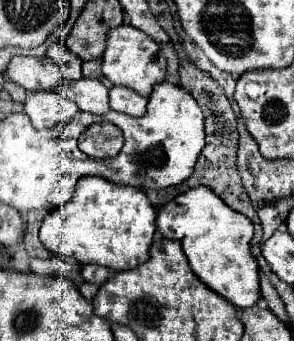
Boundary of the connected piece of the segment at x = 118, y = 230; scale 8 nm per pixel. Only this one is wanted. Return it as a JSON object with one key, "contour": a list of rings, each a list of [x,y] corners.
{"contour":[[[85,176],[77,182],[73,200],[49,212],[41,224],[39,240],[59,256],[73,256],[79,264],[99,264],[111,270],[131,270],[149,260],[157,210],[147,196],[129,186],[117,186],[105,178]]]}

